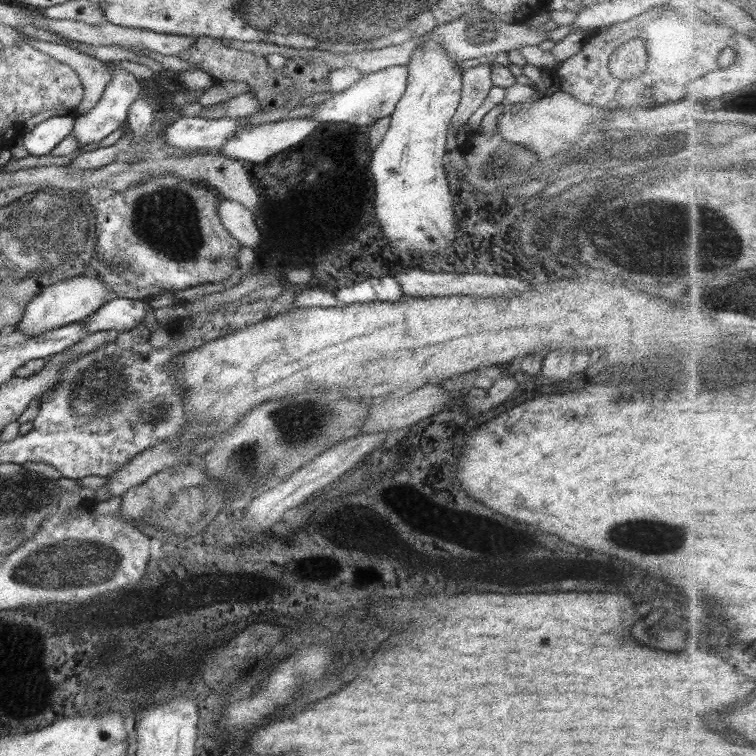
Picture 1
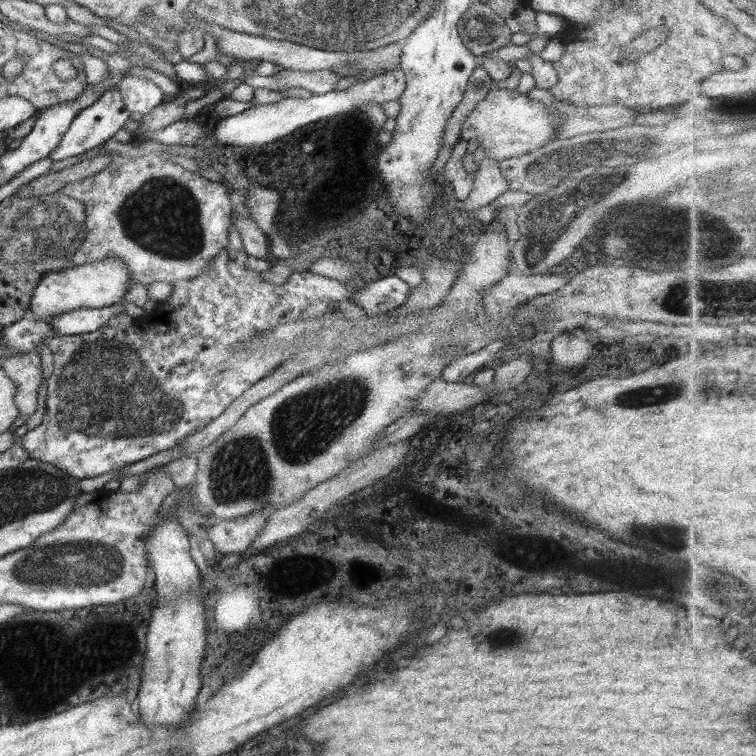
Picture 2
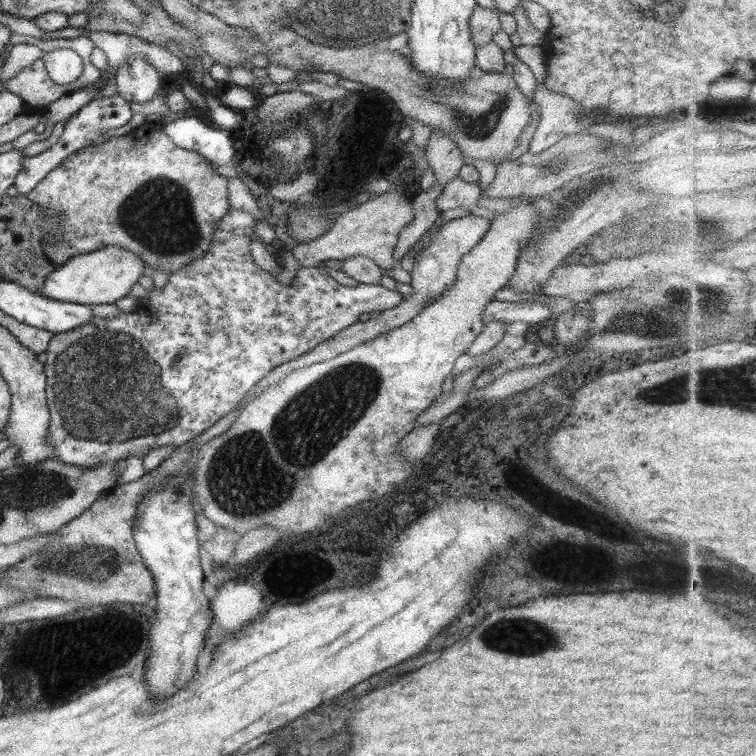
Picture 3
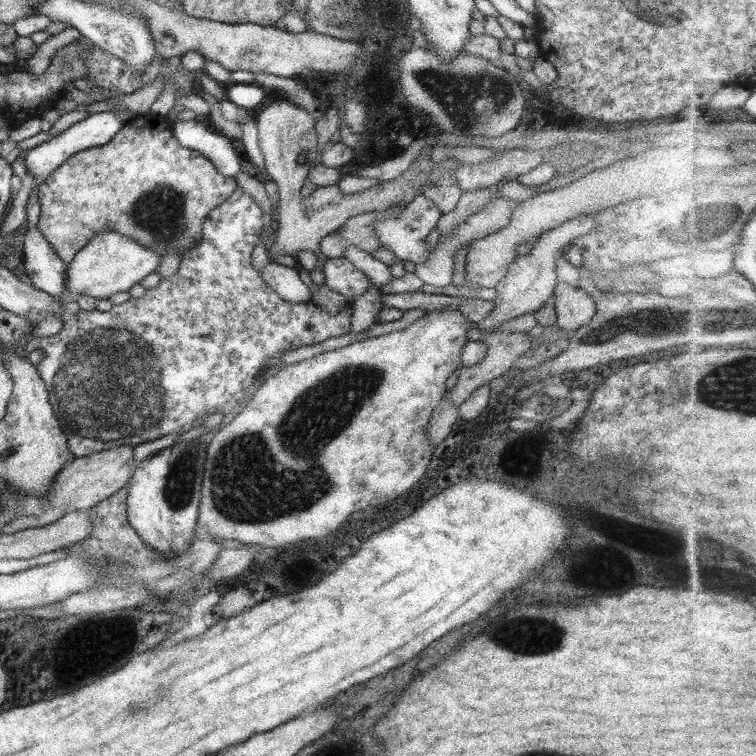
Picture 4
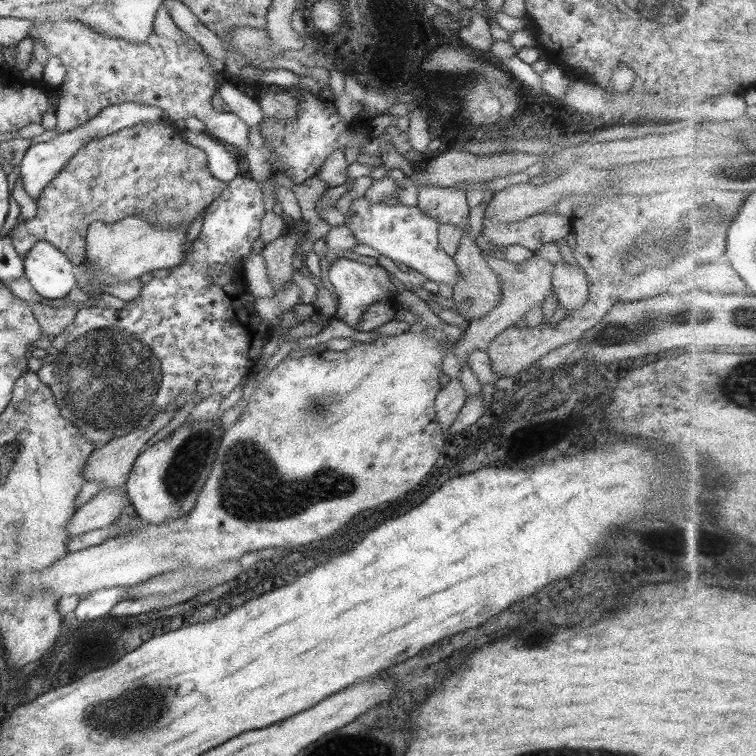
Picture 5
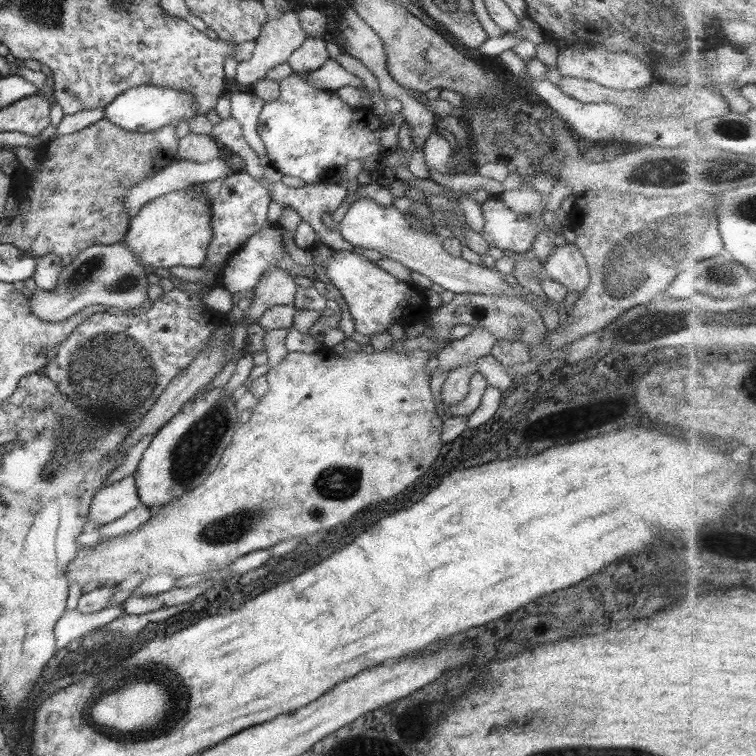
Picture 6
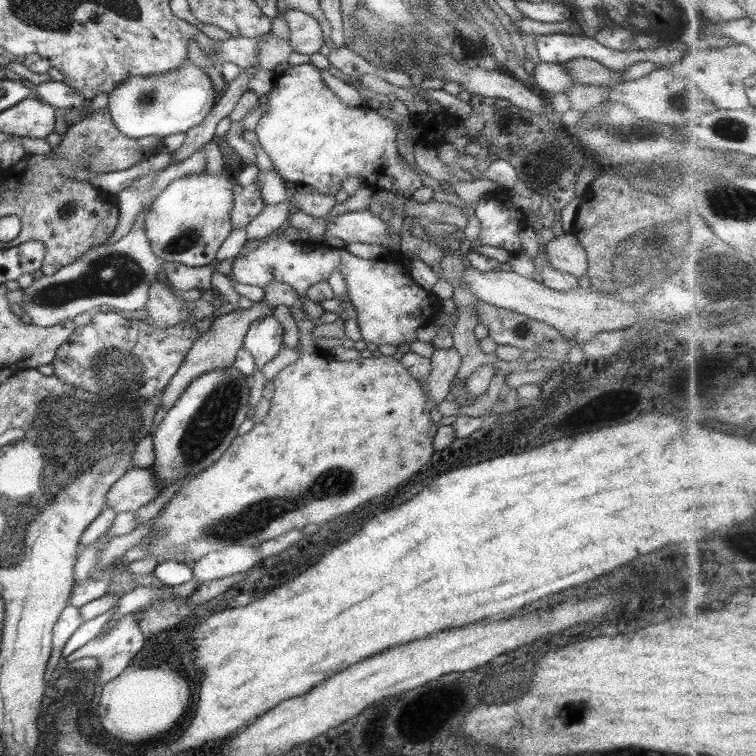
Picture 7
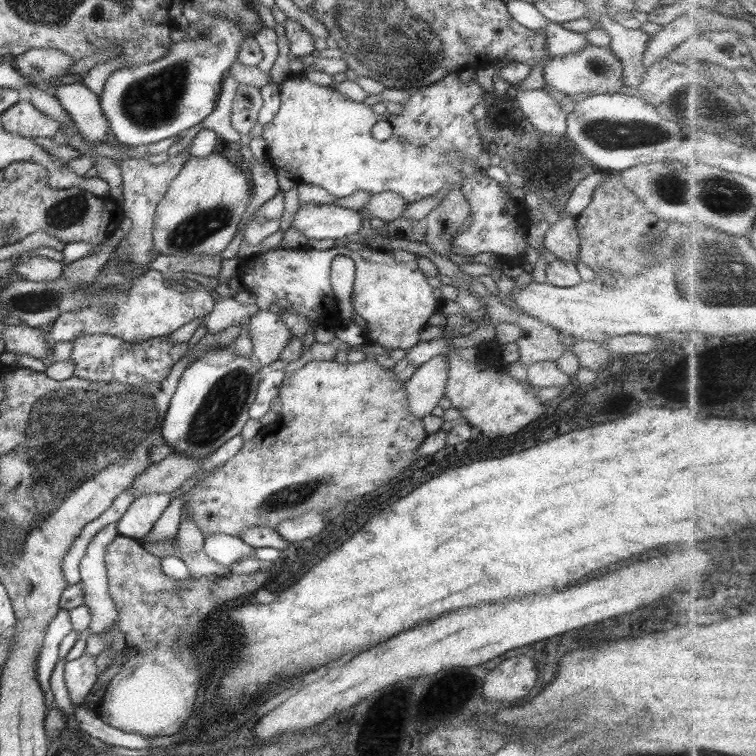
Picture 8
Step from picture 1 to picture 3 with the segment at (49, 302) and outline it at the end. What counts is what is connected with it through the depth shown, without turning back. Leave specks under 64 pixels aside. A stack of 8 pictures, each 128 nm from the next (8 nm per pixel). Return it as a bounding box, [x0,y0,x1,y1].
[37,246,147,304]

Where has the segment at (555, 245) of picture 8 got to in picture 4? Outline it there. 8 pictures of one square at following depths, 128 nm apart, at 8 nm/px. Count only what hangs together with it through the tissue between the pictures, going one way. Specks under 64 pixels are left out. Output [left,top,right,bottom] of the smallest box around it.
[553,282,594,331]

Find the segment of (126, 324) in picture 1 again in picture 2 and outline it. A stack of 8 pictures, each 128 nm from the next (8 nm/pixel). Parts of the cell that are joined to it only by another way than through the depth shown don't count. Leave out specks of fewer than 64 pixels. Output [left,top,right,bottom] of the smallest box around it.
[47,302,125,336]

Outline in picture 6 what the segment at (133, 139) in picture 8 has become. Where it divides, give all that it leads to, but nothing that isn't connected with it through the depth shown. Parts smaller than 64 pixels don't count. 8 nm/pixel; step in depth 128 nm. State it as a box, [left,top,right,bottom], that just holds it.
[102,84,197,134]

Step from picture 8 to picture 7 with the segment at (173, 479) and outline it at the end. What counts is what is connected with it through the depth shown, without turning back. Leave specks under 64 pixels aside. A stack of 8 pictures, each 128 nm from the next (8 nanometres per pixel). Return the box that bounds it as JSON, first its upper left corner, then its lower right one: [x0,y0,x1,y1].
[104,467,163,512]

